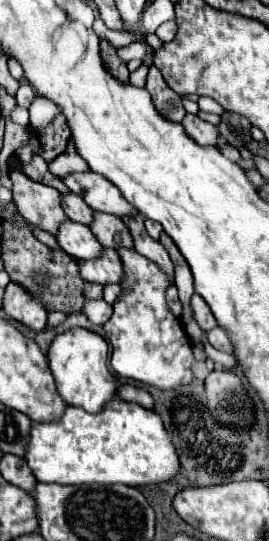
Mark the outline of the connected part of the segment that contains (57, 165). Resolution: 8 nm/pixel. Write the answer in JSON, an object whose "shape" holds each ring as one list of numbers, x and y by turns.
{"shape":[[72,140,68,142,68,148,56,160,50,162,50,172,54,172,60,178,66,178,72,172,88,172,88,170,90,168,86,160,76,152,76,146]]}

